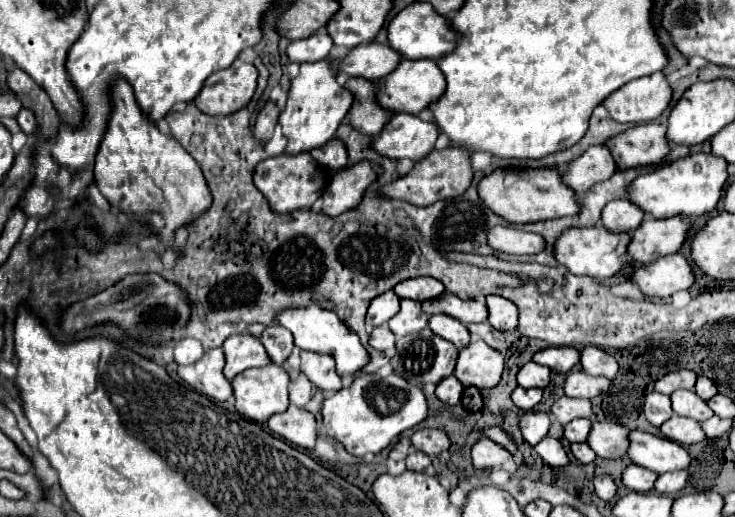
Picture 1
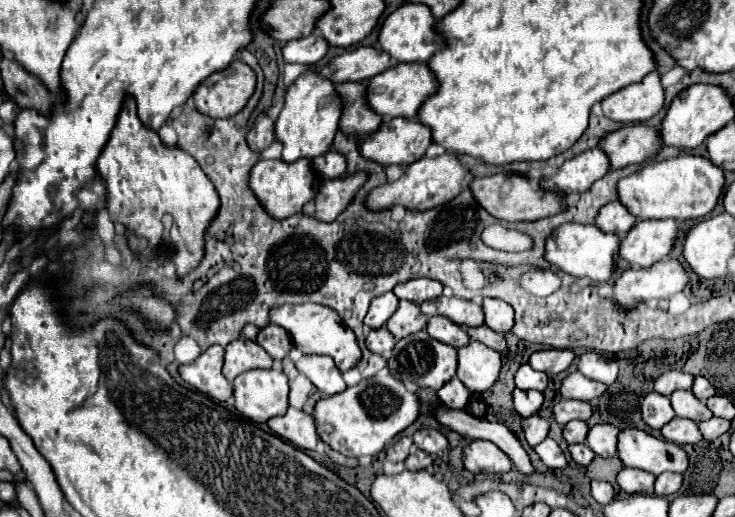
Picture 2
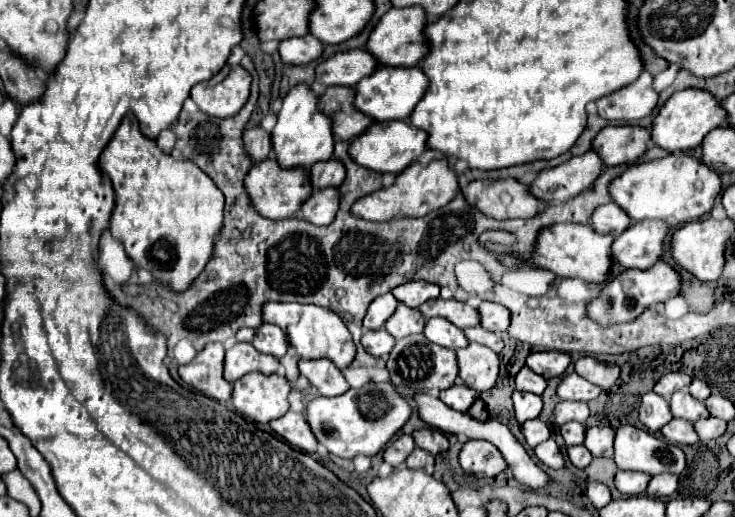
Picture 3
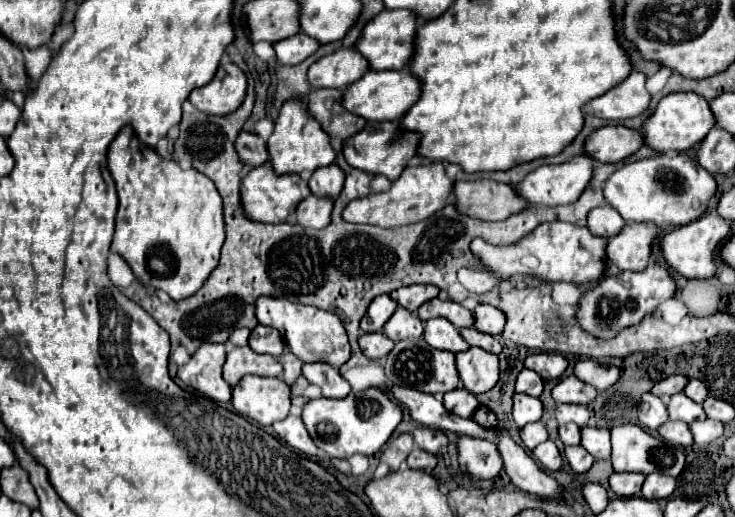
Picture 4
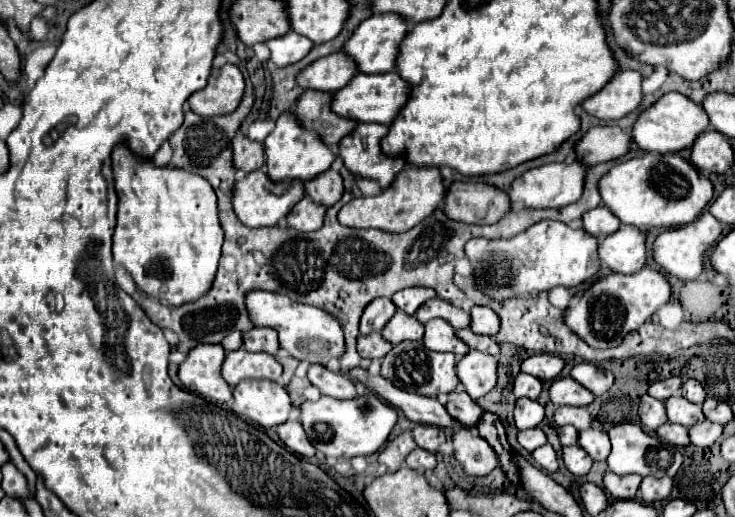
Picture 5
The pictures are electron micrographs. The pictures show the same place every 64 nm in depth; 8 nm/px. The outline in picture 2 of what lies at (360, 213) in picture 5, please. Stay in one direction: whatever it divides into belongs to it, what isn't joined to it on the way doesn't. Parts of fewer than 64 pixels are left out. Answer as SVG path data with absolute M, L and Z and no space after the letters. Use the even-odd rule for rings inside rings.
M444 152L442 156L436 156L436 158L424 156L418 162L410 164L402 178L374 188L366 200L366 206L370 210L386 210L394 204L400 204L404 208L412 208L418 212L430 210L434 206L440 206L440 204L456 198L462 192L462 180L466 178L466 174L468 174L468 168L460 162L460 158L456 154Z

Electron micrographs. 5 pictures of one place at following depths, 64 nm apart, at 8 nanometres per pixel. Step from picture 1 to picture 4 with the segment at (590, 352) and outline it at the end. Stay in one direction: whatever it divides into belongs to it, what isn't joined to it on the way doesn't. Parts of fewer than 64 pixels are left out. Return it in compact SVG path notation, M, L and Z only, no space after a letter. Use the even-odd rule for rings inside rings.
M578 360L574 366L574 376L602 392L620 378L620 370L616 366L602 366L596 360Z

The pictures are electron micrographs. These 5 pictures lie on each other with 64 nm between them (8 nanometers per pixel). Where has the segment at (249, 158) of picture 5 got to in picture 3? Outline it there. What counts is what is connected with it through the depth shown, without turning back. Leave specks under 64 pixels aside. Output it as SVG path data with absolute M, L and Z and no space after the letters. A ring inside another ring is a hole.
M262 126L246 130L244 132L244 144L246 144L246 150L248 150L248 154L252 156L254 162L264 160L268 156L268 152L272 150L270 134L266 130L262 130Z

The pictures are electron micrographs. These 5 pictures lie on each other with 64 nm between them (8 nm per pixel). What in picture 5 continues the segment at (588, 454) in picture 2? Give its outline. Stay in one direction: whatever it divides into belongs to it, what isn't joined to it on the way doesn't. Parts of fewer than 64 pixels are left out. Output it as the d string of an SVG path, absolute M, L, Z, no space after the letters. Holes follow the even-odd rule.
M566 446L562 448L562 460L566 464L566 468L574 474L574 476L584 476L588 474L588 470L592 468L592 458L588 456L588 452L584 448L576 446Z

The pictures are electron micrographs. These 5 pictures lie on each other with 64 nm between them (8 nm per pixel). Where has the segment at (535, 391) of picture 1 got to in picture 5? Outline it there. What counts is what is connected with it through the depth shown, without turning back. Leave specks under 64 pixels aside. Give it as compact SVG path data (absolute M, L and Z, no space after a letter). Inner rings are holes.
M518 398L516 400L516 408L514 408L514 420L516 420L516 428L524 430L524 428L534 428L542 422L544 418L544 408L540 402L530 400L530 398Z

